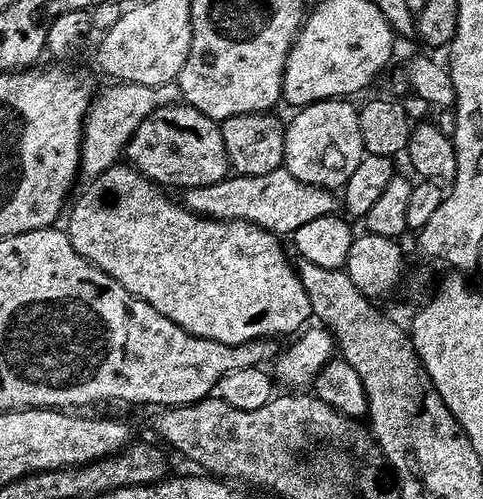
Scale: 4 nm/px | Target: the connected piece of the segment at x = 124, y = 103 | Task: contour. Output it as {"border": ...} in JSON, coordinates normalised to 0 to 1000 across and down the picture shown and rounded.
{"border":[[[362,164],[273,176],[263,168],[226,168],[213,182],[195,190],[188,214],[172,240],[172,287],[164,307],[164,339],[174,359],[199,357],[228,333],[248,323],[251,311],[263,299],[263,283],[284,265],[292,240],[308,232],[325,216],[358,212],[373,202],[371,174]]]}

